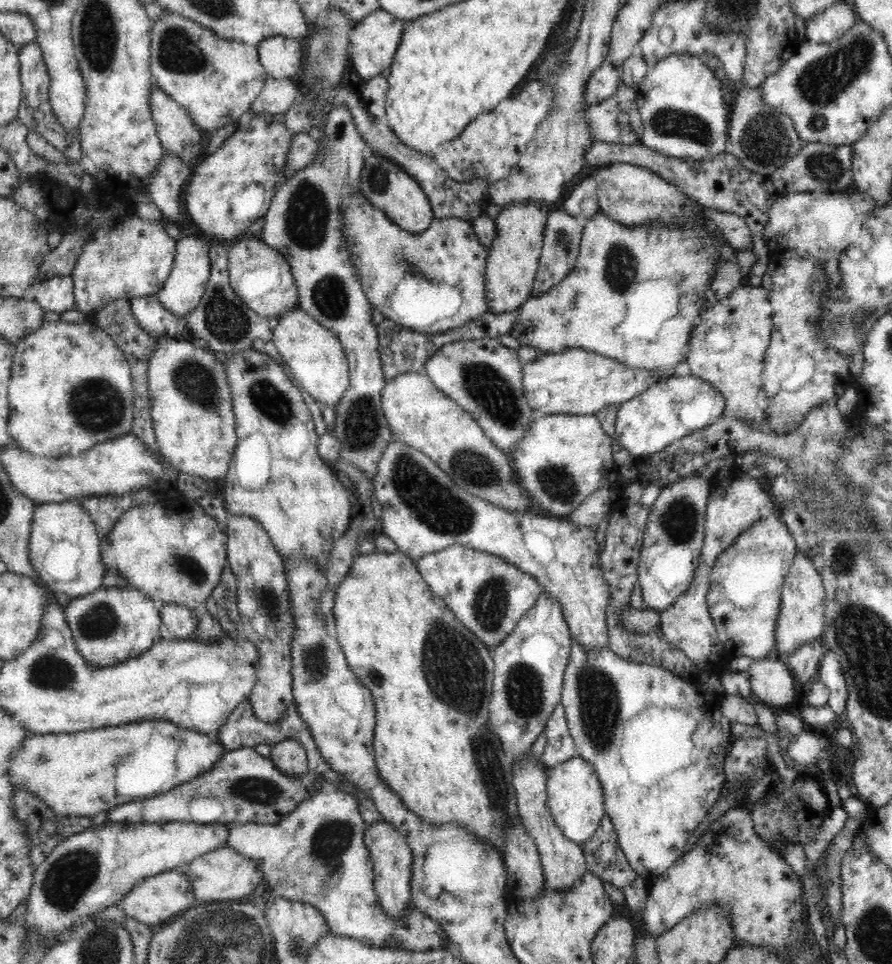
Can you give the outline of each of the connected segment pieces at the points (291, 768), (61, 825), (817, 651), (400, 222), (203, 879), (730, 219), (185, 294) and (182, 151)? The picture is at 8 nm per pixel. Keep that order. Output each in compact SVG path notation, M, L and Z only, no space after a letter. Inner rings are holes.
M282 740L271 748L274 766L286 776L306 776L309 770L307 750L297 740Z
M27 790L14 791L12 804L13 812L15 812L16 818L23 822L24 832L29 838L29 859L34 871L56 849L57 844L60 844L69 836L88 829L92 820L92 816L74 816L72 818L69 816L58 816L49 809L49 806L41 798Z
M823 638L807 643L790 654L785 661L797 685L806 692L810 683L817 678L820 661L826 652Z
M370 147L364 150L366 166L361 171L361 193L372 204L403 230L411 234L422 234L434 220L432 205L422 187L406 171L388 158L376 155Z
M228 846L195 858L182 869L191 882L194 898L199 904L212 900L248 899L258 882L264 882L261 868L251 858L236 853Z
M705 208L705 216L711 220L712 226L724 235L725 241L736 250L753 250L753 235L747 222L740 216L729 212L718 212L713 208Z
M183 236L177 240L175 259L161 289L155 294L158 302L174 316L190 314L201 301L203 294L208 292L210 276L210 242L207 238L197 236Z
M154 82L151 86L150 111L166 152L176 154L192 166L202 156L201 130L193 124L190 115L172 97L167 96Z

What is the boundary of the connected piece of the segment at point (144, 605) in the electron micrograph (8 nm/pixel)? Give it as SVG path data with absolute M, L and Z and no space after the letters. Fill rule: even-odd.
M102 587L91 594L71 599L65 608L65 619L71 628L74 645L84 660L90 666L104 668L137 657L152 644L166 638L160 605L136 587Z

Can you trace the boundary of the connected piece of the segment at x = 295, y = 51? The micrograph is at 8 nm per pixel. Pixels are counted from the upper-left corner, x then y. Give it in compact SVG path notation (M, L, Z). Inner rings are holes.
M271 36L261 40L257 49L268 76L294 79L301 73L304 53L302 43L284 36Z

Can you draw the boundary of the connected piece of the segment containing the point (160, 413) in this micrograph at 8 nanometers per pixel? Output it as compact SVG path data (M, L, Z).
M160 336L148 359L148 396L150 414L161 456L190 476L217 481L227 476L235 451L237 434L232 395L224 364L210 350L194 347L186 339Z

